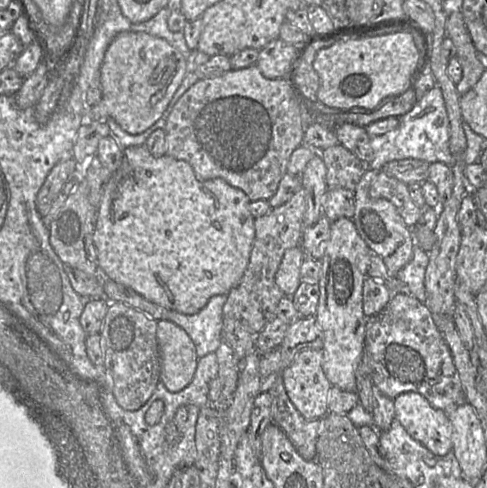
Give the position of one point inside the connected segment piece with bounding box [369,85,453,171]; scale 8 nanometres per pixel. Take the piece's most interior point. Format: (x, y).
(423, 133)

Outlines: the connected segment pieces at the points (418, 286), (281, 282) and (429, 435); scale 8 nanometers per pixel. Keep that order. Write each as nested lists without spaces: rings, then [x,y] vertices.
[[[415,246],[412,259],[396,275],[396,278],[405,285],[406,291],[422,303],[426,303],[427,300],[425,272],[428,263],[428,253]]]
[[[301,246],[289,248],[283,255],[275,274],[275,283],[285,296],[292,297],[301,282],[300,267],[304,257]]]
[[[406,392],[393,399],[395,417],[406,432],[437,456],[447,455],[453,450],[452,425],[448,415],[434,408],[422,395],[416,392]]]

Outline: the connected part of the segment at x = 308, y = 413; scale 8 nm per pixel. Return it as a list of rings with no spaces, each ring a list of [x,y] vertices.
[[[304,349],[283,370],[283,384],[291,403],[306,420],[328,414],[332,384],[322,368],[322,350]]]

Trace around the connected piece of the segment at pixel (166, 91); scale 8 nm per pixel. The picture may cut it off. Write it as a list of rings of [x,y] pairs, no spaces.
[[[120,32],[105,53],[100,71],[102,98],[93,107],[86,106],[87,120],[112,118],[131,135],[143,133],[161,118],[189,70],[188,61],[165,39],[144,32]]]

